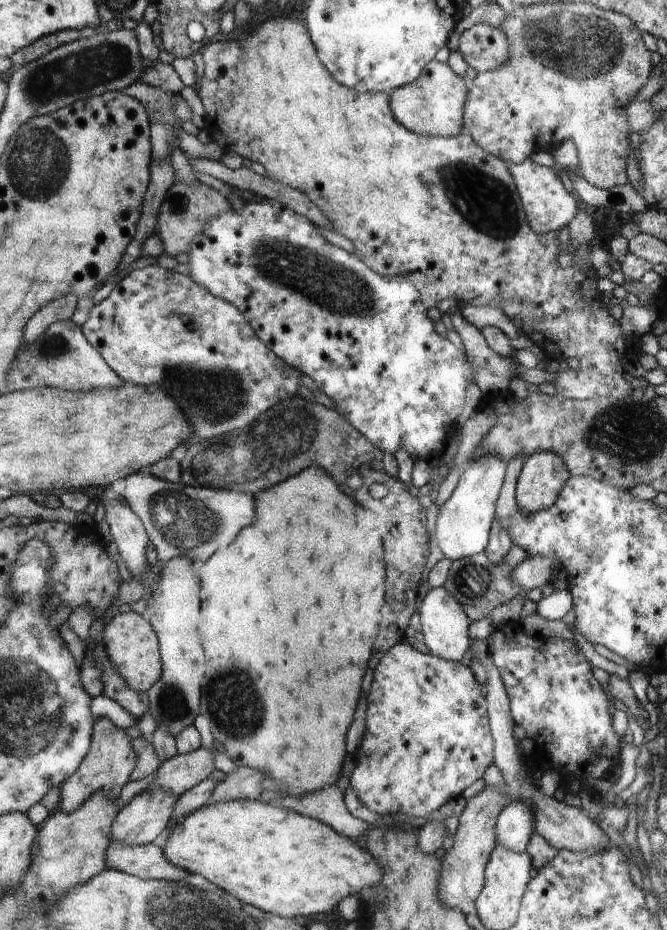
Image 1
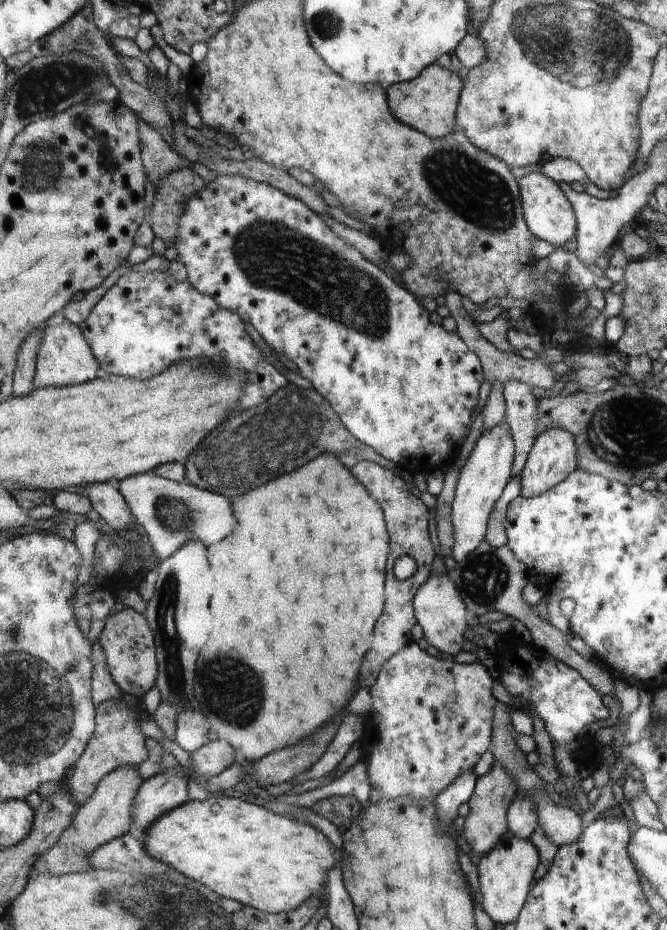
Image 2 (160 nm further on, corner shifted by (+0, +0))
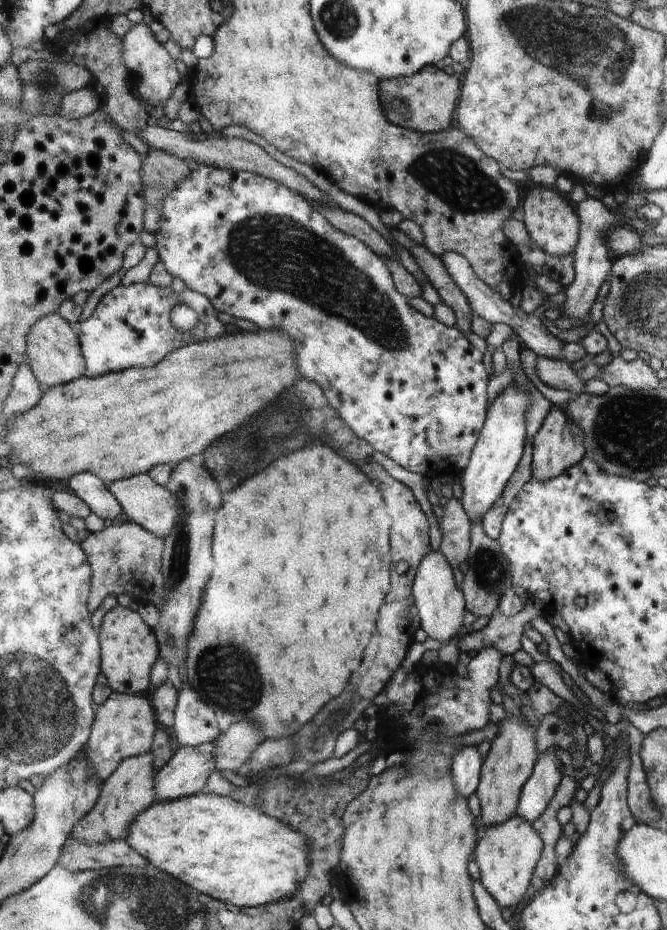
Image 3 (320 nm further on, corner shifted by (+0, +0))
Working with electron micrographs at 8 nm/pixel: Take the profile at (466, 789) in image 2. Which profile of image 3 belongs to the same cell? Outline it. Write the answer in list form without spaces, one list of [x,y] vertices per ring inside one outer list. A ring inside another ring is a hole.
[[[478,745],[463,746],[452,753],[451,760],[449,770],[453,773],[457,791],[462,796],[470,796],[479,785],[484,760]]]

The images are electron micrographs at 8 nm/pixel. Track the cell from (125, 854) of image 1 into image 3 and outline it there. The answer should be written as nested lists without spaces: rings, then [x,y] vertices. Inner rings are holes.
[[[70,838],[65,844],[60,864],[72,872],[99,871],[116,867],[147,867],[150,862],[127,839],[106,844]]]

